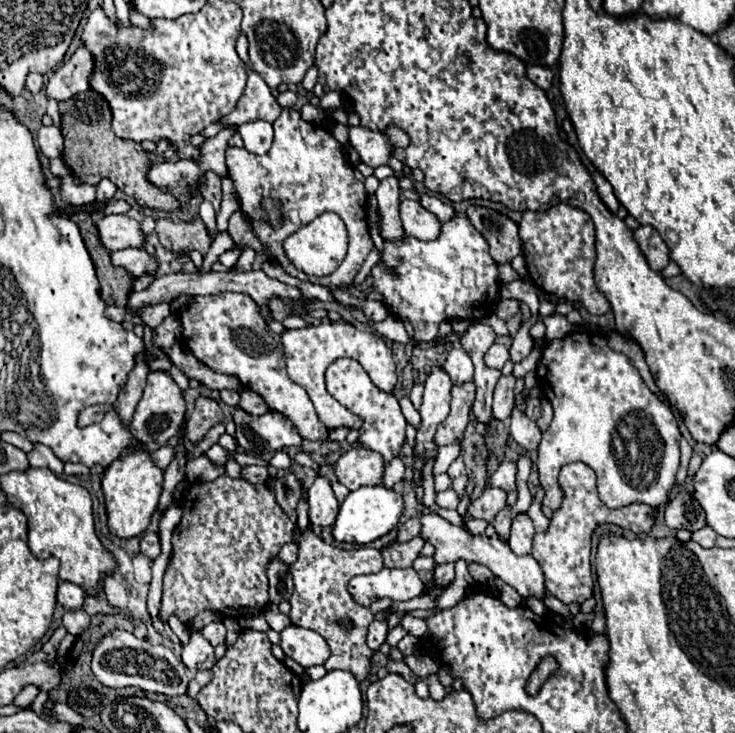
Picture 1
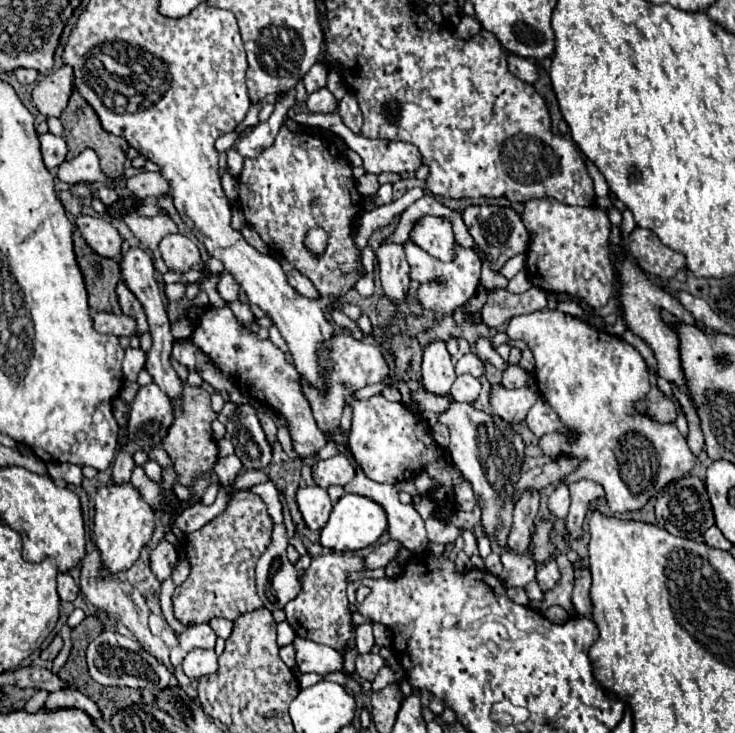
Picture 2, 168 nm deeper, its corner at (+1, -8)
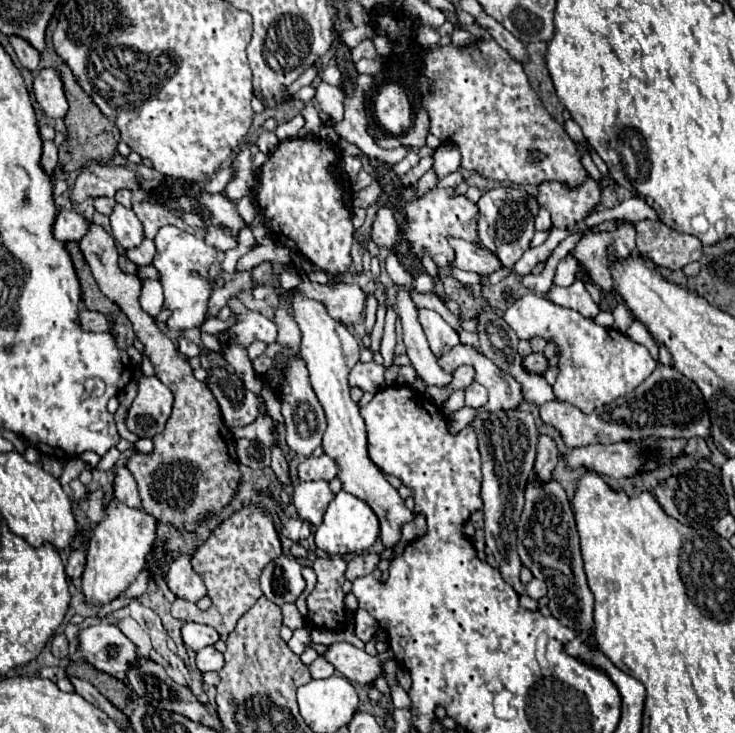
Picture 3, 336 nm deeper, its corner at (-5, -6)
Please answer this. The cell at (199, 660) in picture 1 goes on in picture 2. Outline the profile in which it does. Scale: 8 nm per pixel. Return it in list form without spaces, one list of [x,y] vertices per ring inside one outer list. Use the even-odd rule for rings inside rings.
[[[192,650],[186,654],[184,662],[182,662],[182,668],[184,668],[184,674],[188,678],[200,678],[200,676],[206,676],[206,674],[214,674],[218,670],[218,662],[216,662],[216,654],[214,650]]]

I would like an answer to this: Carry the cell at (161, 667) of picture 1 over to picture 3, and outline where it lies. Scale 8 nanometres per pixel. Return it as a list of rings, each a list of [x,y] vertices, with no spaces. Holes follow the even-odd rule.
[[[110,622],[82,628],[78,632],[78,648],[88,664],[114,678],[122,678],[138,658],[136,646]]]

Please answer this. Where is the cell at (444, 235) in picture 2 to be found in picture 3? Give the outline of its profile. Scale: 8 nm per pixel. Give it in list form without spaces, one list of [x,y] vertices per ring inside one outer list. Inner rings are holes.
[[[450,238],[450,246],[456,252],[454,266],[460,268],[460,270],[476,272],[480,276],[488,276],[488,274],[502,268],[496,254],[492,254],[484,246],[478,246],[478,244],[472,244],[472,242],[466,242],[466,240],[458,240],[458,238]]]

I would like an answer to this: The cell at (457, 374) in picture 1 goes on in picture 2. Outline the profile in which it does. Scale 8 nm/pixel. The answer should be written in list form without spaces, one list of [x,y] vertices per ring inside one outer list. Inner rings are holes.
[[[462,374],[454,380],[452,384],[452,390],[450,390],[450,396],[458,402],[474,402],[480,394],[480,382],[478,378],[470,376],[470,374]]]

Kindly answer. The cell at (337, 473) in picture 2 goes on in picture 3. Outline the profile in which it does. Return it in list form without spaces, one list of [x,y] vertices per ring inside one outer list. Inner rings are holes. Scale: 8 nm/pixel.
[[[308,456],[298,464],[298,478],[300,480],[326,480],[330,482],[338,474],[338,466],[330,456]]]

